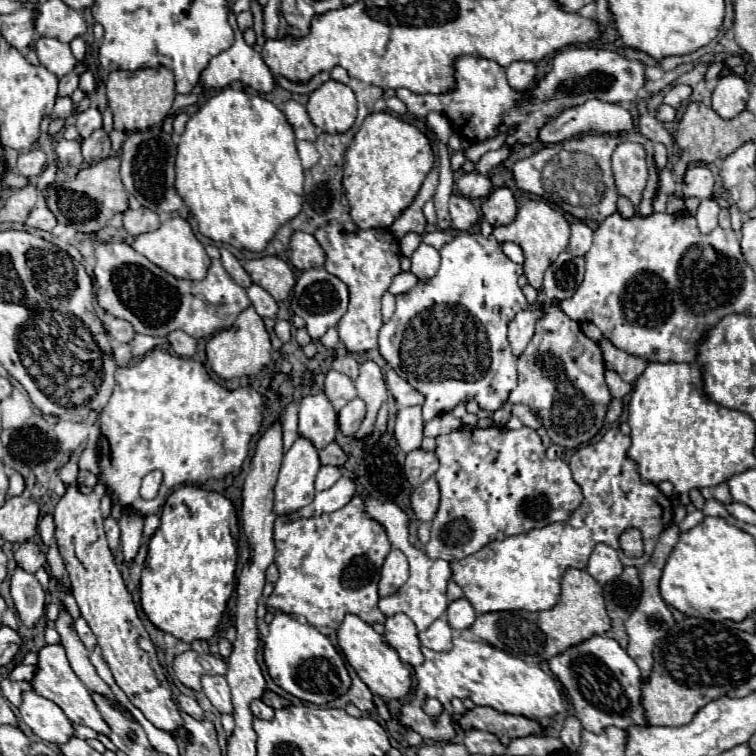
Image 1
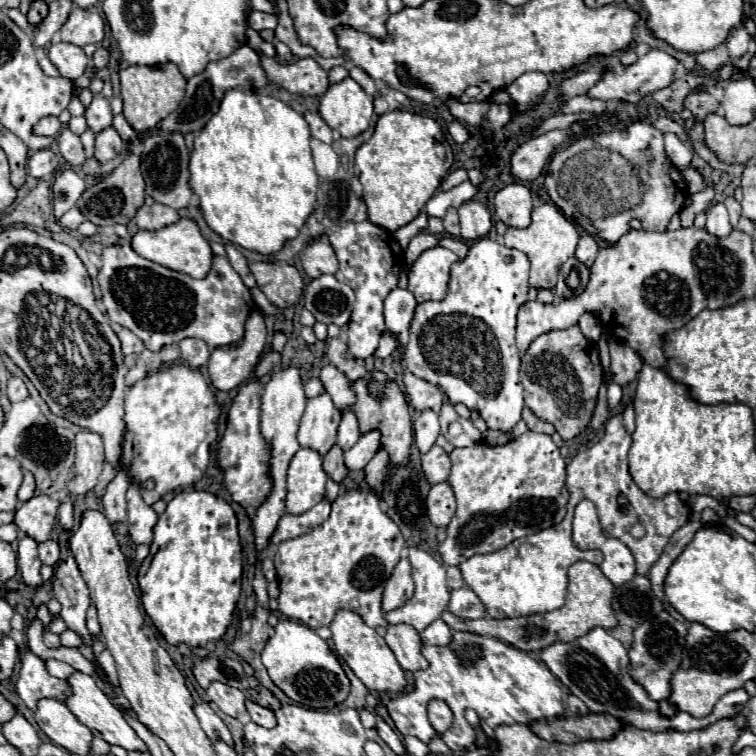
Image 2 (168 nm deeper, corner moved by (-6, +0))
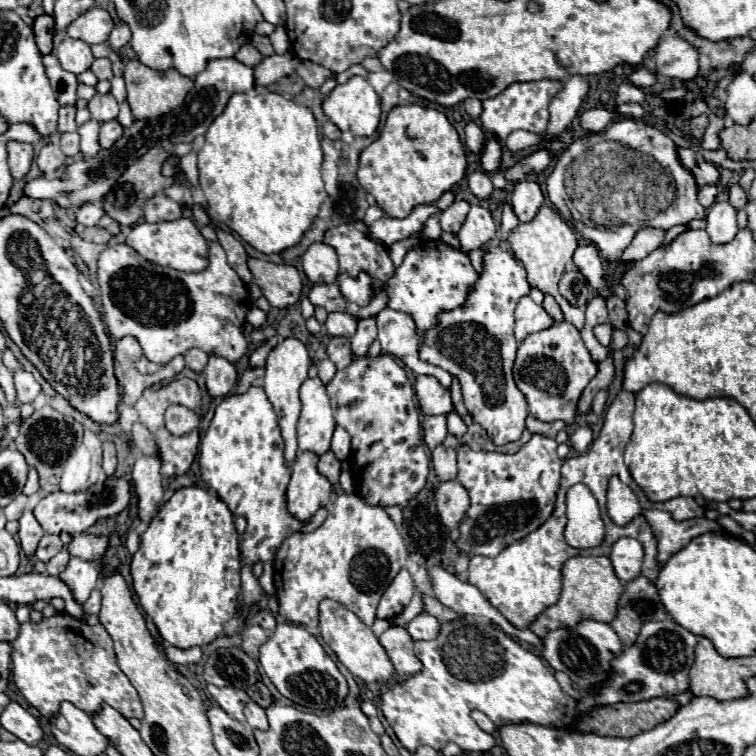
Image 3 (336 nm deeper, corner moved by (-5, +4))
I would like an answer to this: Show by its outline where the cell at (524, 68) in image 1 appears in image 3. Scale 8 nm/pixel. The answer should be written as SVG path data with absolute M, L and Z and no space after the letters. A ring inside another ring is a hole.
M539 79L539 81L527 81L527 83L511 83L505 91L501 91L493 99L483 101L483 113L481 113L481 125L485 131L495 133L499 141L505 141L509 133L517 129L525 129L531 133L543 133L549 123L549 101L553 95L561 89L559 81L551 79Z

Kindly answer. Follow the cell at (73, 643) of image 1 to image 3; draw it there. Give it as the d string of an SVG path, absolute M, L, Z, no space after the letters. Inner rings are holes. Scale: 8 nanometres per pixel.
M71 557L71 561L67 563L65 571L59 573L59 579L71 589L73 599L83 605L91 591L97 587L97 579L99 579L99 569L93 563L87 563L85 559L79 557Z

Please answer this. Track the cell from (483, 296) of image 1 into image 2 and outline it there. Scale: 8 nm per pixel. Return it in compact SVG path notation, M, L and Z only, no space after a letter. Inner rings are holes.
M484 237L472 243L464 261L452 267L450 289L446 299L420 303L410 327L410 341L404 351L404 365L416 377L440 387L452 403L464 403L470 411L478 411L488 429L510 433L520 421L524 395L520 383L520 353L514 343L516 313L528 301L528 257L516 249L498 245Z

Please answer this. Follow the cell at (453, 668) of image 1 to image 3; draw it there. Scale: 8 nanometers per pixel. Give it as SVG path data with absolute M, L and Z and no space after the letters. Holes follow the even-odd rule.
M461 617L461 619L455 619L455 621L449 621L449 623L443 623L443 627L441 627L441 633L437 635L437 639L433 639L433 641L415 641L415 655L419 657L419 661L423 663L423 669L419 671L419 673L415 673L415 675L411 675L407 681L403 681L403 683L397 683L397 685L393 685L387 693L383 693L381 695L381 711L383 711L383 715L385 715L385 719L387 719L387 723L391 725L391 729L395 731L395 735L397 735L397 739L401 741L401 745L405 747L405 749L409 749L411 753L417 749L417 747L421 747L421 745L429 745L429 747L433 747L433 749L437 749L437 751L441 751L443 747L445 747L445 743L449 743L449 741L453 741L453 743L457 743L461 749L465 752L487 752L495 745L495 739L491 734L483 731L475 721L471 721L471 717L469 717L469 713L473 711L473 709L479 709L479 711L483 711L497 727L501 727L501 725L509 725L509 723L525 723L525 721L529 721L529 723L535 723L535 725L555 725L563 715L565 715L565 707L567 707L567 697L565 697L565 693L561 691L561 687L559 687L559 683L555 681L555 675L553 675L553 669L549 667L549 665L545 665L537 655L533 655L531 651L527 651L527 649L523 649L517 641L513 641L513 639L509 639L497 625L493 625L493 623L489 623L489 625L483 625L481 623L481 619L479 617Z

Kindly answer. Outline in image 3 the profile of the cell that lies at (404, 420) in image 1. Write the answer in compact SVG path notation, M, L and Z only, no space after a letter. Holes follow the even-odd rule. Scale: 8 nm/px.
M429 415L423 421L423 439L429 449L435 449L447 437L445 433L445 417L443 415Z

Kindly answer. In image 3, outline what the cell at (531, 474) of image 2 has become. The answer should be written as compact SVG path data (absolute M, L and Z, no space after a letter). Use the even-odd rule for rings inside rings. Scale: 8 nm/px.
M533 435L513 455L473 451L467 445L457 447L457 481L469 491L471 497L471 505L459 523L461 537L455 543L459 553L467 557L495 557L507 545L523 539L543 525L555 509L561 463L555 439L545 435Z

